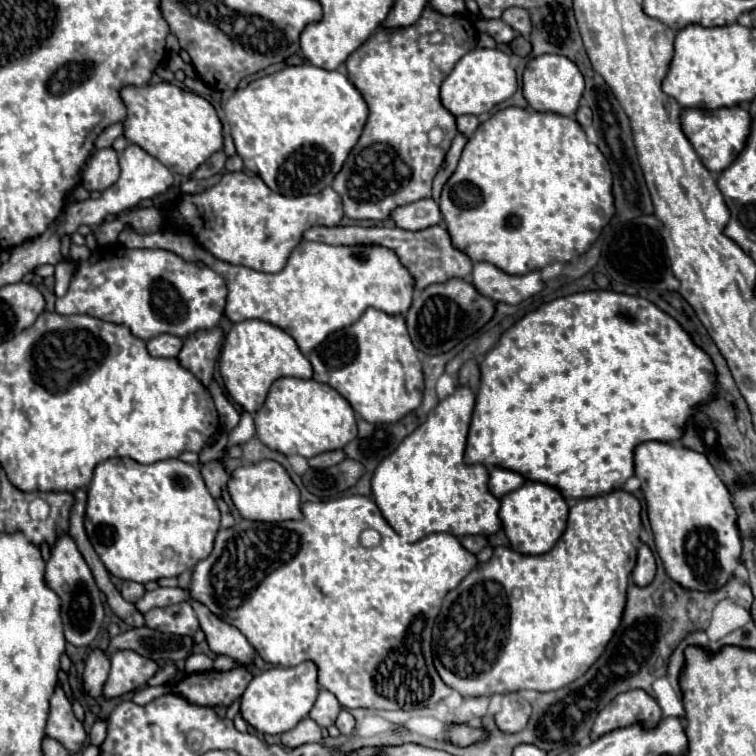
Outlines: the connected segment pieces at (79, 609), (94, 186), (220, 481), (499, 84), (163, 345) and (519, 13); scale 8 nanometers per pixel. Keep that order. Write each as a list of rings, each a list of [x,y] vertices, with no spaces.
[[[70,534],[58,536],[52,544],[50,558],[46,560],[46,582],[62,600],[62,622],[66,640],[74,646],[90,646],[100,632],[104,608],[100,602],[100,590],[94,582],[94,576]]]
[[[102,148],[92,154],[88,160],[84,174],[82,174],[82,186],[92,192],[92,190],[106,190],[116,182],[120,176],[120,166],[118,166],[118,154],[114,148]]]
[[[208,462],[208,464],[204,464],[200,470],[202,470],[202,478],[204,478],[210,494],[212,494],[214,498],[220,498],[222,488],[224,488],[226,482],[228,482],[228,474],[226,474],[226,470],[222,468],[222,464],[220,464],[220,462]]]
[[[476,48],[462,56],[454,70],[446,76],[446,80],[440,86],[440,98],[442,104],[454,114],[488,114],[496,104],[508,100],[518,88],[516,72],[510,64],[510,56],[502,50],[490,50],[490,48]]]
[[[160,334],[152,340],[148,340],[148,352],[152,356],[164,356],[164,358],[176,358],[184,340],[172,334]]]
[[[508,8],[508,10],[504,10],[502,20],[504,20],[508,26],[512,26],[516,32],[520,32],[524,38],[528,38],[530,32],[532,32],[530,14],[528,14],[528,10],[524,10],[524,8]]]

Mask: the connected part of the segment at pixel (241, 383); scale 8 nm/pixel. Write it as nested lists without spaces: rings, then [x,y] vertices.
[[[244,320],[234,324],[226,334],[220,354],[220,374],[230,398],[244,410],[254,414],[264,404],[268,388],[274,380],[282,376],[312,378],[312,366],[300,352],[296,340],[282,328],[262,320]]]

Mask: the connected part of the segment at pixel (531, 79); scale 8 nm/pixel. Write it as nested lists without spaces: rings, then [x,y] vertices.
[[[542,54],[528,62],[522,76],[522,90],[532,110],[554,112],[560,116],[574,116],[584,92],[584,76],[570,58],[558,54]]]

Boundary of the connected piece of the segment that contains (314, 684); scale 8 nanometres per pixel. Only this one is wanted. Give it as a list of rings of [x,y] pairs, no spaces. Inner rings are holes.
[[[302,662],[292,668],[270,668],[252,678],[246,692],[242,694],[240,712],[248,724],[262,734],[282,734],[292,730],[312,710],[318,686],[318,668],[314,662]]]

